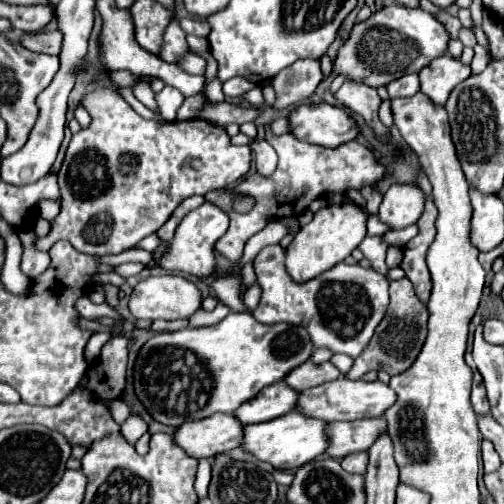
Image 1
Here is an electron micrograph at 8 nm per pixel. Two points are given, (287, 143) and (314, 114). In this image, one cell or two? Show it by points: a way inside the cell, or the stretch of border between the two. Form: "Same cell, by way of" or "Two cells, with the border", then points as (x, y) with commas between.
Two cells, with the border (291, 133), (301, 141), (325, 146), (326, 148), (337, 148), (342, 144), (355, 141)

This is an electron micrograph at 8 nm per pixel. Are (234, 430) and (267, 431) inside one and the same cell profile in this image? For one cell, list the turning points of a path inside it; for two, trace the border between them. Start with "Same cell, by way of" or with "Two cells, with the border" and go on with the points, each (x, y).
Two cells, with the border (241, 446), (244, 439), (245, 425)

